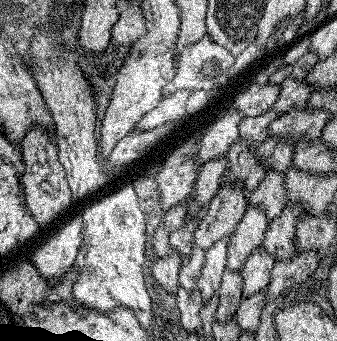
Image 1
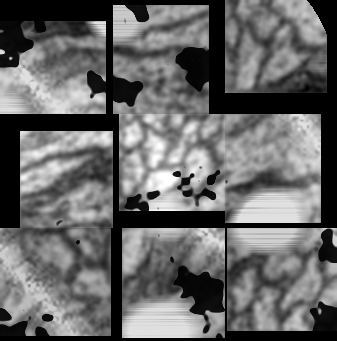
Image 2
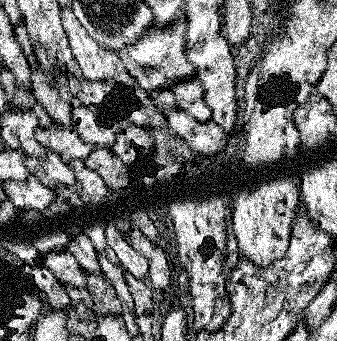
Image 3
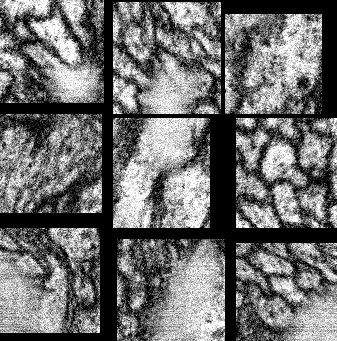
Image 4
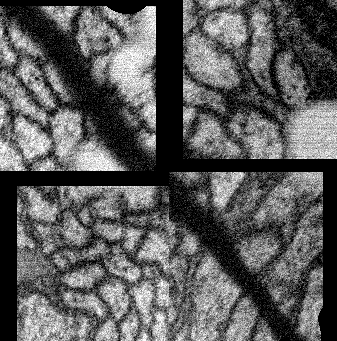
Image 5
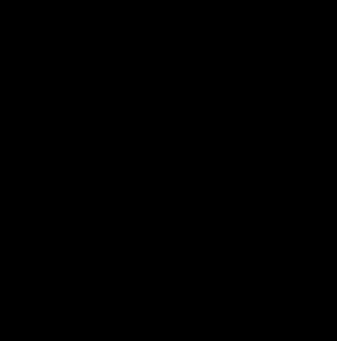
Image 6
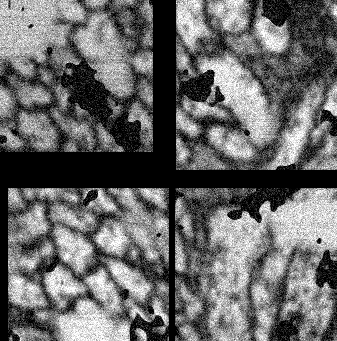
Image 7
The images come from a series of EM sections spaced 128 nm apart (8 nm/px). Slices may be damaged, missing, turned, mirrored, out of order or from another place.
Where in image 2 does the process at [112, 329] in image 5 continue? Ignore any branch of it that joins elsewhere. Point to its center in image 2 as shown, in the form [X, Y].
[242, 289]

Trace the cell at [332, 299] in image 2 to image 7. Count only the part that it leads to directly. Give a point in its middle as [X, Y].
[130, 279]

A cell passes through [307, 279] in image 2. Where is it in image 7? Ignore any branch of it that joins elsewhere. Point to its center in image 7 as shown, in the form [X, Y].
[104, 290]

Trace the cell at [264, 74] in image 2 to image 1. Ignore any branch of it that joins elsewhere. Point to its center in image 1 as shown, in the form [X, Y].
[166, 113]

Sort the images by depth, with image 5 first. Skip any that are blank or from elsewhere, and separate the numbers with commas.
5, 7, 1, 3, 4, 2

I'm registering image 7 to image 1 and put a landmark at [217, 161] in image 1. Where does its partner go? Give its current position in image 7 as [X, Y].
[119, 213]

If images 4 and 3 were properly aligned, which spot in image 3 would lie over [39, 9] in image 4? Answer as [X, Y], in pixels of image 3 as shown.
[160, 54]

